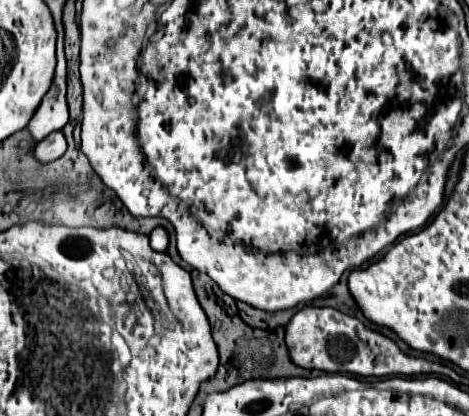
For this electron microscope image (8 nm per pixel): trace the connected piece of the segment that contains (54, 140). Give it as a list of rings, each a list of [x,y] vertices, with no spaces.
[[[55,131],[35,145],[33,155],[39,163],[51,163],[51,161],[59,159],[65,153],[65,149],[67,149],[67,141],[65,141],[63,133]]]

